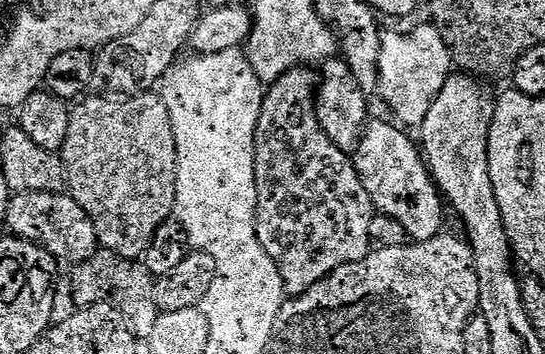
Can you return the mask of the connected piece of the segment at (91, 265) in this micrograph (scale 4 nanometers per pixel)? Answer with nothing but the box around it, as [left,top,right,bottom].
[72,249,159,336]

